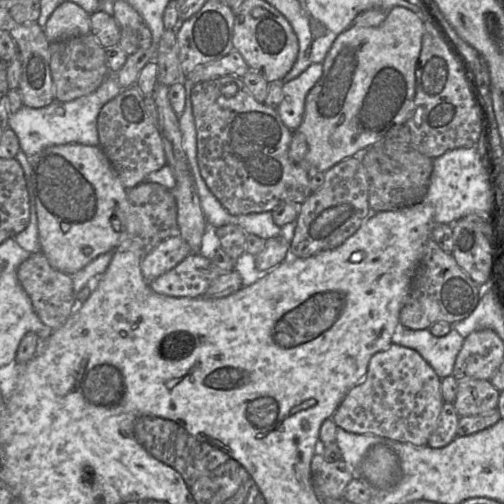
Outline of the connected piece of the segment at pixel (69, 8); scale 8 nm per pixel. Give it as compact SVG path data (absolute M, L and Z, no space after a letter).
M64 1L49 17L44 32L50 43L89 34L90 14L76 3Z

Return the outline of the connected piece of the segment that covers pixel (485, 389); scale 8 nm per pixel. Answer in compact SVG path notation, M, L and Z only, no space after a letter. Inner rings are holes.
M463 378L453 405L460 417L485 414L497 409L499 394L490 380Z

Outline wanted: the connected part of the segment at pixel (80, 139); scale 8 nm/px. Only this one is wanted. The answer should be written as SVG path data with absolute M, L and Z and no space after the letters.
M111 73L91 94L69 102L54 101L43 108L22 106L16 113L8 116L8 127L19 139L20 149L29 158L48 146L79 143L99 146L97 118L101 108L123 89L118 84L116 73Z

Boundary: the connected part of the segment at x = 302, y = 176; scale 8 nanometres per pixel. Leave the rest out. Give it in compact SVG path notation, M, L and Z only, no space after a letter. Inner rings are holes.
M237 75L232 76L235 76L236 78L230 76L220 76L217 78L199 82L197 84L194 84L191 90L192 112L197 134L197 162L201 177L204 179L207 187L212 192L212 194L231 215L246 215L251 213L272 211L282 202L292 202L296 205L301 205L311 193L310 173L298 164L292 162L289 158L288 151L293 131L285 126L276 109L267 106L264 102L257 101L250 94L247 86L242 80L242 77L239 77ZM229 83L236 84L238 87L238 91L232 97L225 97L221 93L221 88Z

